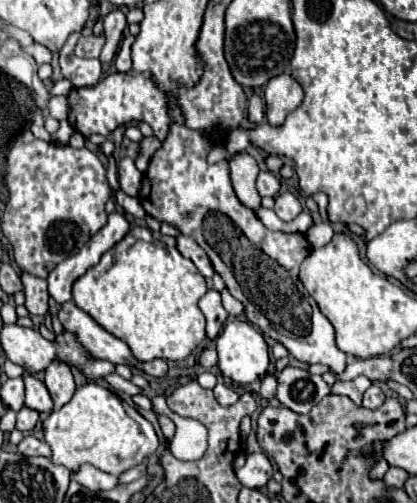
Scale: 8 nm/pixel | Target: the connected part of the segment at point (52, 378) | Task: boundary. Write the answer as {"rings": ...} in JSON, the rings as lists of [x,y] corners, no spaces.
{"rings":[[[52,362],[48,368],[46,368],[46,376],[44,376],[44,384],[54,400],[54,408],[62,408],[72,396],[74,396],[74,390],[76,390],[76,384],[74,384],[74,376],[70,372],[70,368],[62,362]]]}

